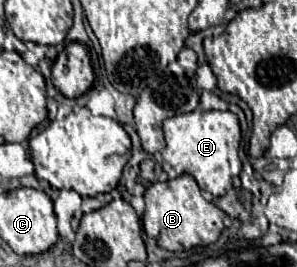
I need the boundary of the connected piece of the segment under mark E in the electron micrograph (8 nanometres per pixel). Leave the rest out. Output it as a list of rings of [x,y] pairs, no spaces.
[[[231,111],[181,113],[163,121],[163,133],[167,147],[161,153],[161,167],[169,175],[169,179],[189,173],[195,177],[199,187],[213,197],[221,197],[233,187],[233,178],[239,176],[242,170],[238,155],[241,129],[235,113]]]

